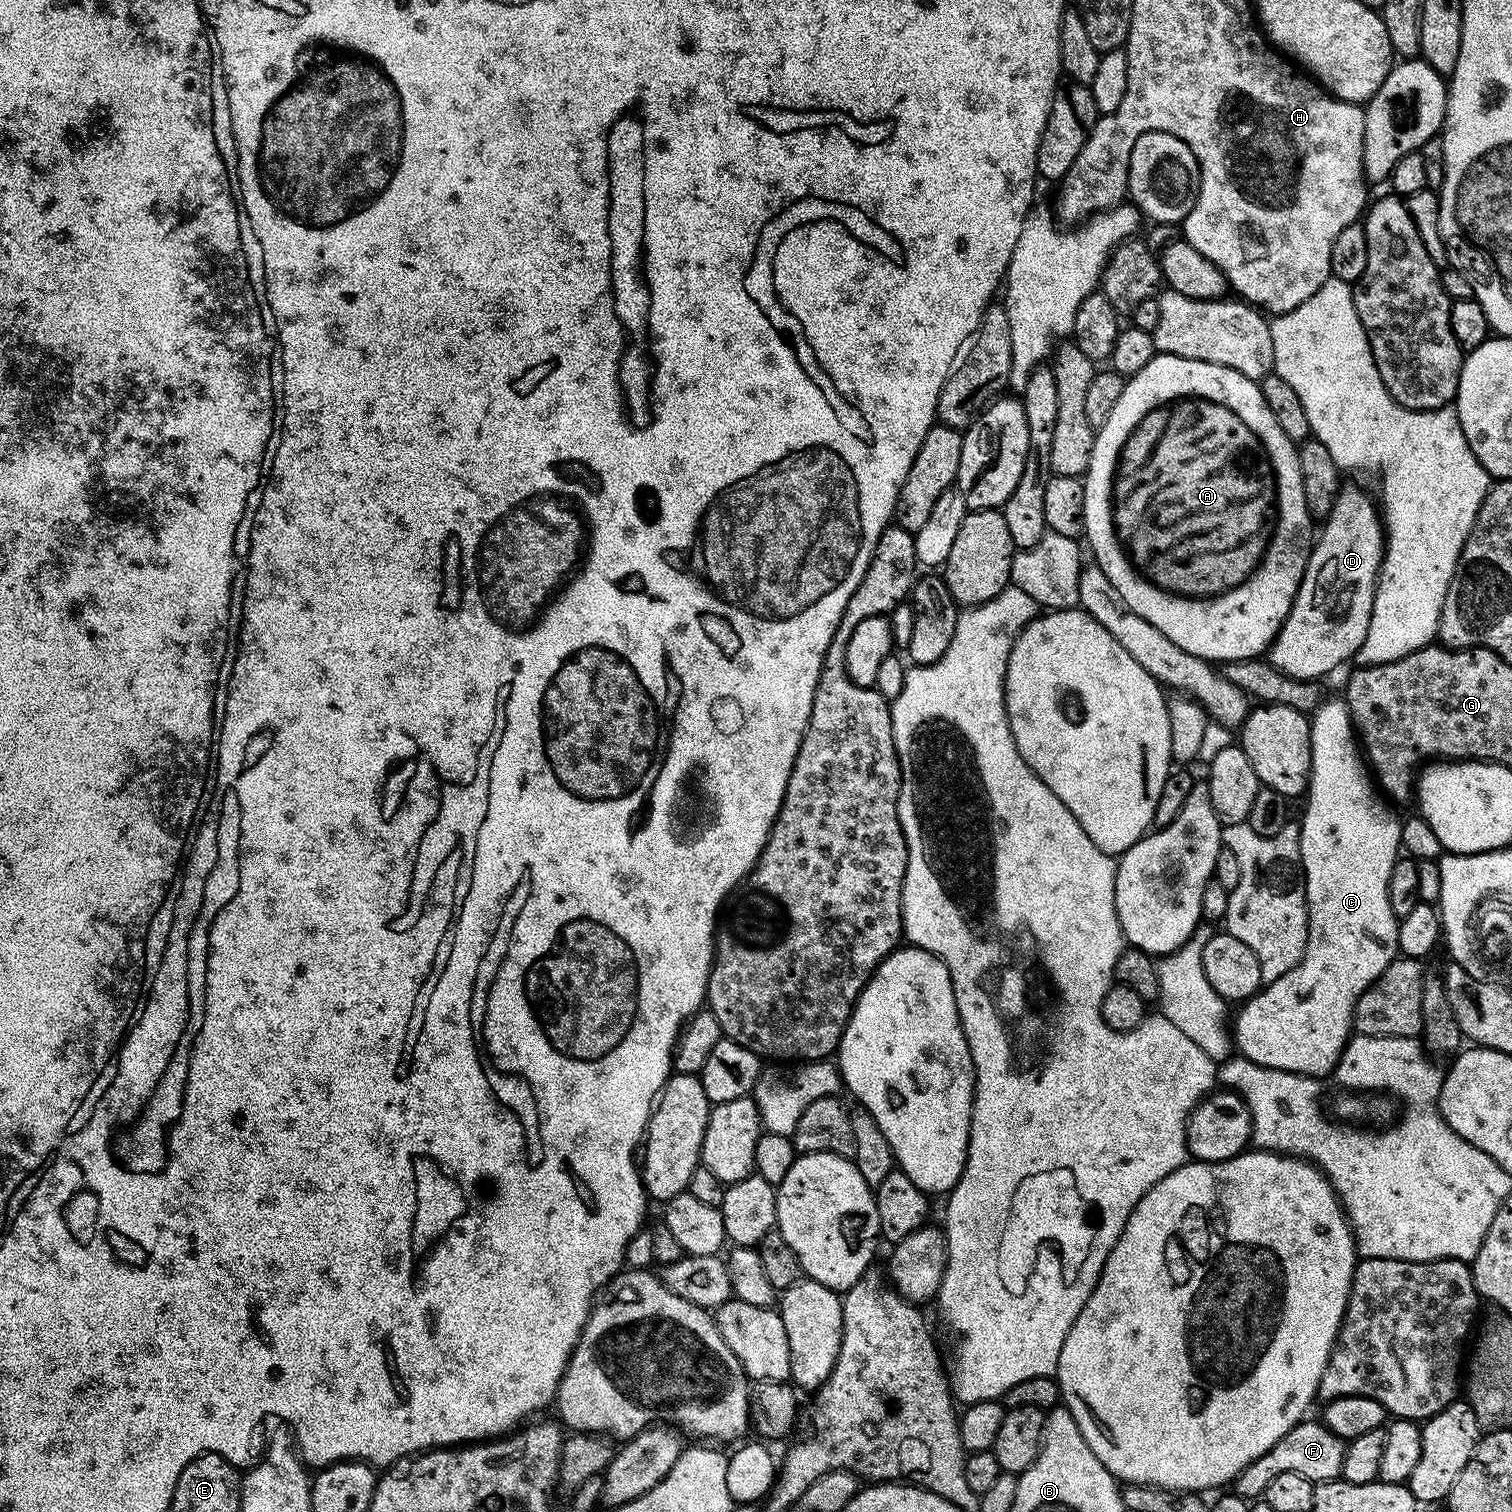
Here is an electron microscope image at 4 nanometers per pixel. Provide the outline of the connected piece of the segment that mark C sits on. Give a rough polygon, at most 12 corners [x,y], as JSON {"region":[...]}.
{"region":[[1343,699],[1310,723],[1306,950],[1234,1048],[1324,1078],[1398,956],[1401,821]]}

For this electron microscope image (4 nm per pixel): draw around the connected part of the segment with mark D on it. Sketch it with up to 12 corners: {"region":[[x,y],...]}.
{"region":[[1341,487],[1266,656],[1319,681],[1370,630],[1386,533]]}

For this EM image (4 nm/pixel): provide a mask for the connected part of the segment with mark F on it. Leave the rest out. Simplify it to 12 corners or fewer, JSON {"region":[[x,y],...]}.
{"region":[[1319,1419],[1295,1424],[1236,1475],[1235,1495],[1263,1497],[1287,1472],[1339,1480],[1345,1440]]}

